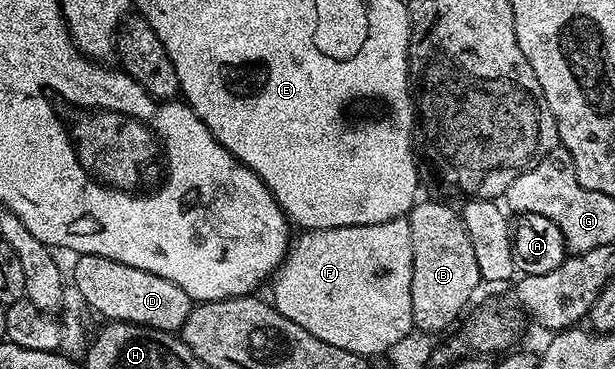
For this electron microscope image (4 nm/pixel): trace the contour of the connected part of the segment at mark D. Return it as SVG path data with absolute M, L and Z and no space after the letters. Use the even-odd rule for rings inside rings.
M99 254L78 255L74 260L77 261L73 264L72 287L83 294L84 307L105 316L101 318L106 321L138 324L174 334L180 333L183 322L187 322L187 314L192 310L194 301L179 286L175 286L175 282Z

